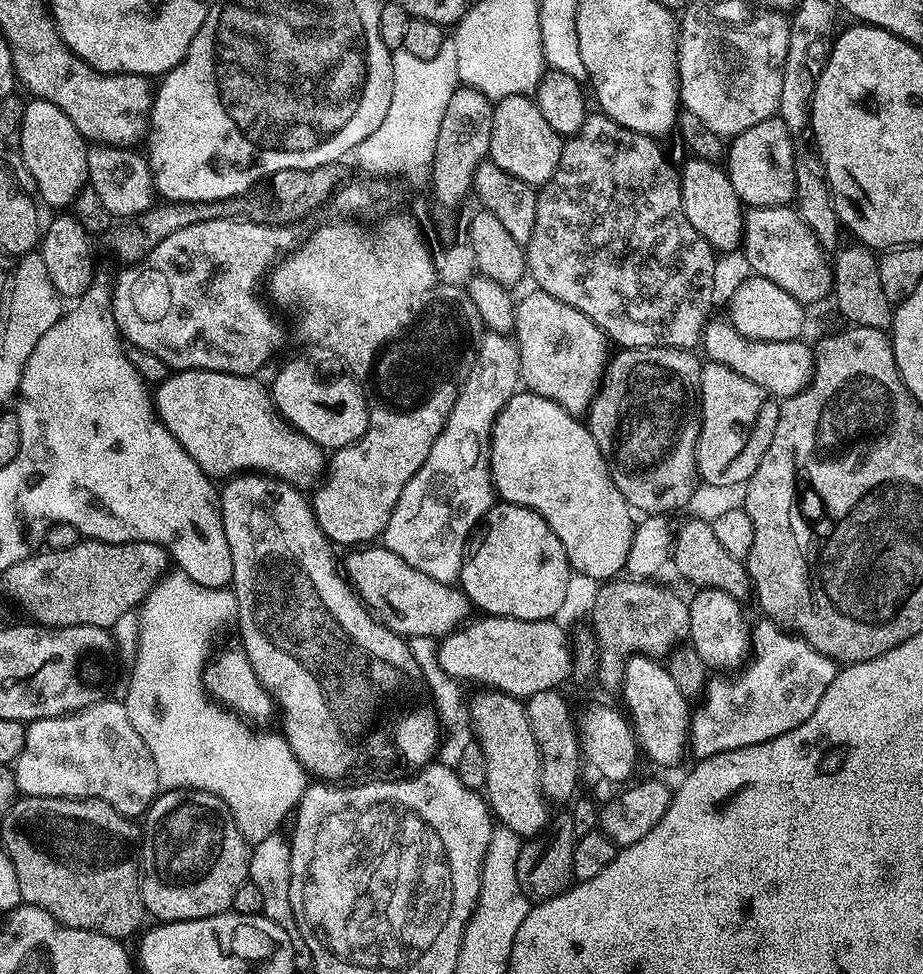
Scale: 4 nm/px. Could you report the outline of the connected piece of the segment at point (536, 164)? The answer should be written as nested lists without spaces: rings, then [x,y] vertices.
[[[531,95],[503,97],[495,101],[492,110],[492,133],[490,134],[491,160],[502,170],[522,178],[522,182],[543,186],[554,174],[562,147],[562,137],[542,118],[535,99]]]

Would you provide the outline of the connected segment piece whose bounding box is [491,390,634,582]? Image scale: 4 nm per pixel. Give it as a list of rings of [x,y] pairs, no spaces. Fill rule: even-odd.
[[[527,390],[517,391],[516,395],[510,398],[510,402],[506,402],[506,406],[496,415],[496,425],[492,428],[492,483],[495,495],[503,503],[526,506],[530,510],[534,510],[546,521],[550,526],[550,530],[554,530],[554,534],[558,534],[558,542],[562,542],[562,546],[566,550],[566,558],[573,573],[581,572],[582,575],[596,580],[595,582],[608,582],[619,577],[625,571],[626,554],[630,554],[630,542],[632,541],[634,527],[632,516],[634,517],[634,512],[622,498],[622,494],[610,474],[606,452],[600,449],[600,444],[592,437],[591,430],[580,423],[584,422],[581,422],[575,416],[571,416],[565,408],[558,406],[550,398],[542,398],[538,394]]]

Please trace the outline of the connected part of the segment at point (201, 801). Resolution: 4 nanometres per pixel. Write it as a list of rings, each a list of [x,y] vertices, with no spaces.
[[[197,788],[161,791],[142,817],[140,897],[145,913],[149,917],[157,916],[157,921],[167,922],[210,918],[229,911],[238,886],[248,879],[249,851],[250,845],[238,830],[235,818],[217,796],[199,792]]]

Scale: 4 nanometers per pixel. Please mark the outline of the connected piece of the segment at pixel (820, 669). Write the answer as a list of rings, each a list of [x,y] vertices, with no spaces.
[[[760,618],[750,632],[750,661],[739,673],[737,680],[709,679],[702,697],[700,709],[690,716],[690,752],[693,757],[705,760],[714,754],[722,754],[726,750],[738,750],[746,746],[761,744],[767,740],[778,738],[794,726],[802,726],[814,710],[818,710],[818,702],[822,702],[822,694],[834,682],[838,665],[836,661],[826,658],[818,650],[814,650],[805,640],[783,629],[767,618]]]

